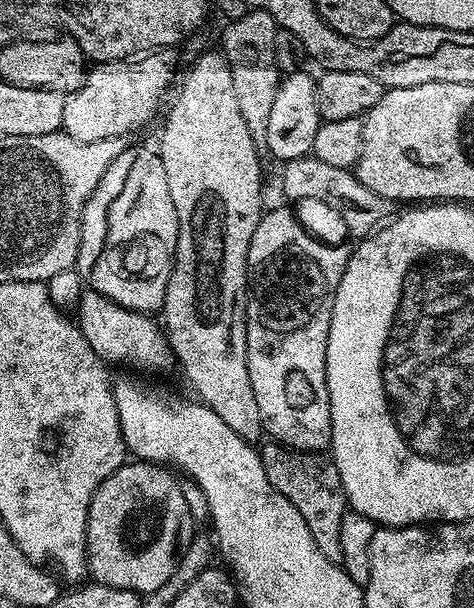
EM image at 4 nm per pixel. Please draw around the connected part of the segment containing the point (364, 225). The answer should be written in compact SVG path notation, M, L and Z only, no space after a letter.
M314 155L286 162L282 169L285 196L292 197L295 201L320 201L325 208L332 209L343 220L344 227L355 239L371 236L396 212L396 202L390 196L369 191L369 187L358 181L352 170L321 163L321 159Z

